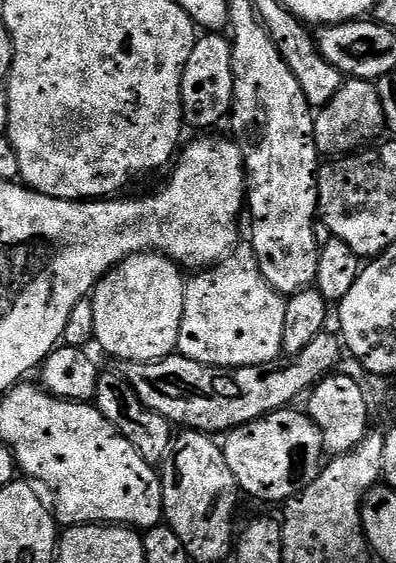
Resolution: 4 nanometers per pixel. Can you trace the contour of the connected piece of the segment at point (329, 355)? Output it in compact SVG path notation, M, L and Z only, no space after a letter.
M326 330L319 333L307 345L307 350L286 359L286 364L213 368L209 364L174 354L146 364L125 362L120 365L119 372L133 387L143 406L162 416L170 425L194 432L224 434L231 428L266 416L268 412L290 407L296 396L304 397L317 387L320 380L330 375L341 360L341 352L343 356L342 341L334 333L333 337L331 332Z

